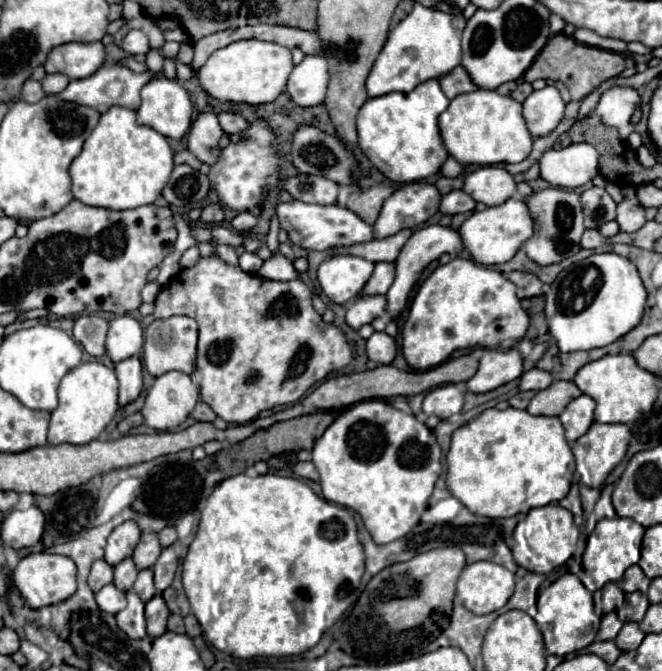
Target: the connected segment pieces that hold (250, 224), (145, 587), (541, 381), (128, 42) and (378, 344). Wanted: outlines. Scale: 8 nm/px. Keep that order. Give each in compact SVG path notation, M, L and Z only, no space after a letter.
M239 212L233 220L231 220L231 228L239 234L247 234L255 228L257 224L257 216L253 216L251 212Z
M145 568L139 572L139 576L133 584L133 590L139 594L139 598L143 602L147 602L149 598L155 596L155 584L153 584L153 570L151 568Z
M533 368L533 370L523 372L521 382L519 382L519 390L521 390L521 392L527 392L527 390L543 390L543 388L547 388L551 382L553 382L553 376L551 376L549 372L539 370L539 368Z
M129 30L121 40L121 48L133 56L149 52L149 40L141 30Z
M375 332L367 340L367 356L377 364L391 364L397 354L395 340L385 332Z

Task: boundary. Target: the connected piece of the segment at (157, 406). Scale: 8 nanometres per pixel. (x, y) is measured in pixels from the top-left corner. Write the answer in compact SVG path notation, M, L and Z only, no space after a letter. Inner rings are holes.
M167 372L155 378L141 410L145 424L155 430L177 428L187 420L199 400L199 388L187 374Z

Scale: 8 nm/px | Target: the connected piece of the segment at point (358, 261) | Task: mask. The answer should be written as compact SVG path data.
M339 254L339 256L327 258L319 266L317 278L319 278L321 290L331 302L345 304L351 298L361 294L363 286L373 274L373 268L375 264L365 258L351 256L351 254Z

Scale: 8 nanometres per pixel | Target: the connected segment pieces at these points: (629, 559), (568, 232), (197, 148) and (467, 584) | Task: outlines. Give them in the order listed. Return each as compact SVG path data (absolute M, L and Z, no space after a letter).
M603 518L597 522L593 534L587 540L585 554L582 554L582 569L576 574L584 586L592 593L601 589L607 582L615 582L623 576L623 572L637 564L641 555L641 540L643 540L645 528L633 522L631 518Z
M547 188L541 192L533 192L525 200L527 200L533 220L535 220L535 234L533 234L533 238L529 238L523 244L523 250L533 262L537 262L541 266L549 266L549 264L561 262L581 250L579 240L581 240L581 234L585 232L585 226L583 226L579 194L575 194L573 190L565 190L565 188Z
M203 112L193 120L187 132L187 146L201 162L213 164L217 160L217 154L221 154L221 148L219 148L221 136L223 136L223 130L217 122L217 116Z
M495 562L467 564L457 582L457 596L473 614L489 614L507 604L515 590L515 574Z

